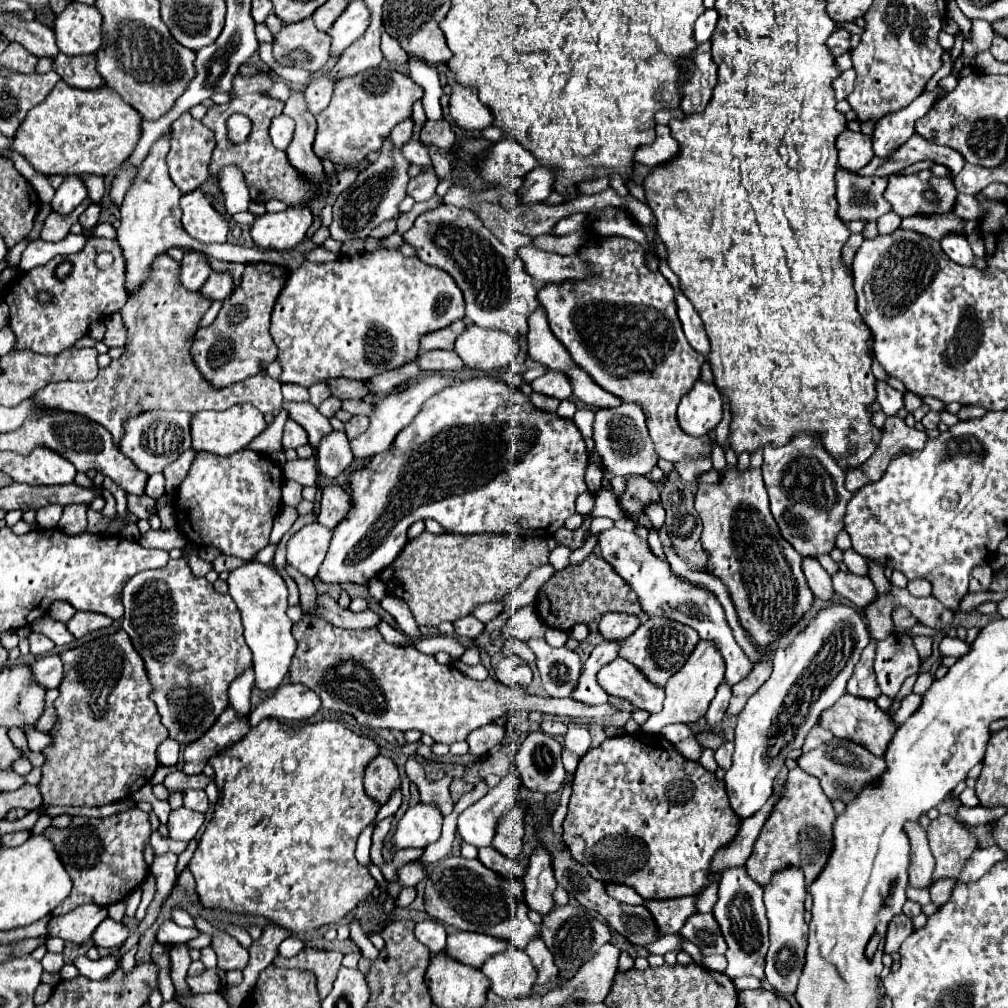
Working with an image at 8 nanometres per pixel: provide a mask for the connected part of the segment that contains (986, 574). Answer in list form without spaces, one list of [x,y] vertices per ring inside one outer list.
[[[989,563],[977,565],[971,571],[971,583],[969,583],[969,591],[977,593],[977,591],[989,591],[989,585],[993,581],[993,569]]]

